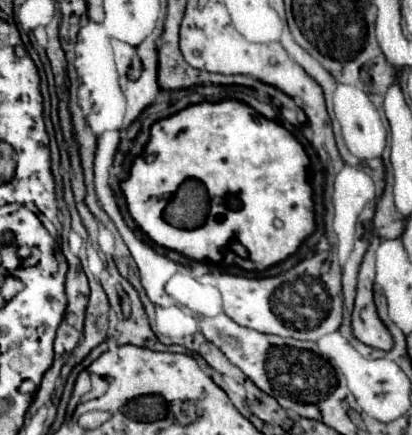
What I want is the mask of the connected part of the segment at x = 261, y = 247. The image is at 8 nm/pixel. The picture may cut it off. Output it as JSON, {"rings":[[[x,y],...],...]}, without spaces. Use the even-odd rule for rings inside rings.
{"rings":[[[233,99],[221,103],[193,105],[169,117],[167,121],[177,121],[181,129],[175,135],[169,133],[169,137],[161,137],[161,145],[157,145],[157,153],[151,155],[145,153],[143,157],[137,157],[131,167],[129,179],[121,183],[133,219],[157,245],[179,251],[197,261],[207,261],[207,259],[221,261],[229,255],[229,263],[237,263],[247,271],[263,271],[293,255],[301,247],[301,243],[313,233],[315,229],[313,189],[307,183],[309,157],[303,145],[283,125],[265,119],[249,105]],[[191,177],[203,181],[213,205],[205,225],[199,231],[177,229],[163,219],[163,209],[167,201],[175,195],[177,187]],[[231,239],[237,239],[247,247],[249,259],[241,259],[231,251],[227,253],[227,241]]]}

